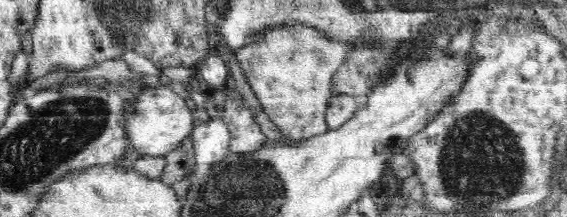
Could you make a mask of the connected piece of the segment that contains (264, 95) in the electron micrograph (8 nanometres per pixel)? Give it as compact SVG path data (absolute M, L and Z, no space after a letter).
M301 23L271 25L256 35L255 42L236 51L235 60L259 99L263 112L279 129L279 141L293 144L325 134L329 130L327 102L332 94L333 74L349 49L363 47L364 44L333 41L323 31Z

